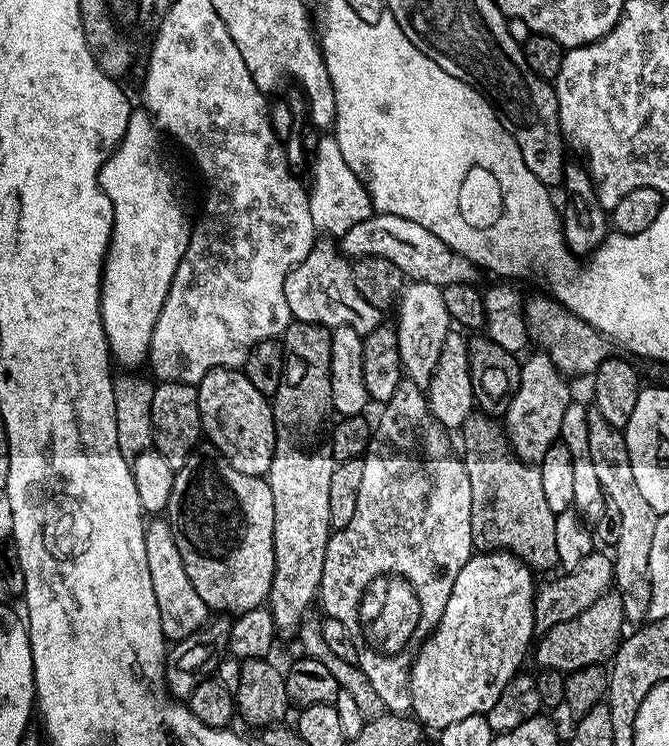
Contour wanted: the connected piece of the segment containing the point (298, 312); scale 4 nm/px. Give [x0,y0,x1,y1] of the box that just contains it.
[284,238,382,334]

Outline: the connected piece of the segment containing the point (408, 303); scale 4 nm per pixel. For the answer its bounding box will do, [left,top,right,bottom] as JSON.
[394,280,453,386]

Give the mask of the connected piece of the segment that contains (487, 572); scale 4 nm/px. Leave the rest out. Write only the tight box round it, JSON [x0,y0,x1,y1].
[412,550,538,730]

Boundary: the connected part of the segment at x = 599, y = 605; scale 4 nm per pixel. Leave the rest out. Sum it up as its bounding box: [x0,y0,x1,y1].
[534,594,626,673]

